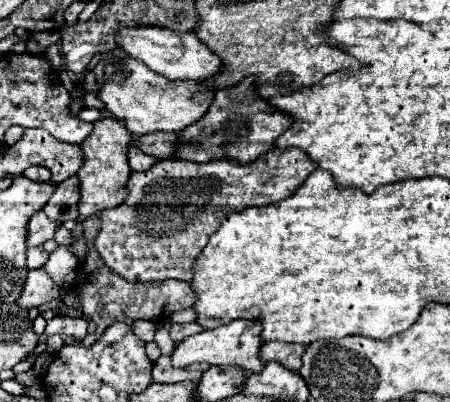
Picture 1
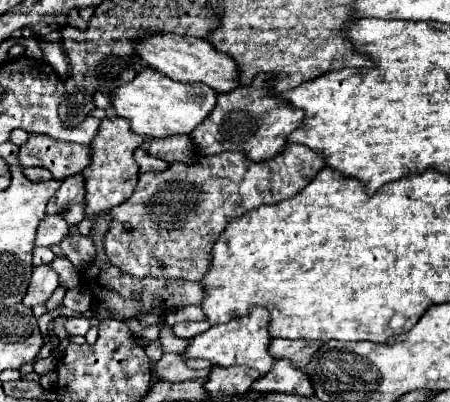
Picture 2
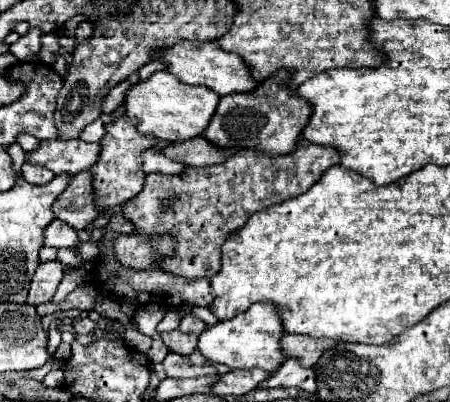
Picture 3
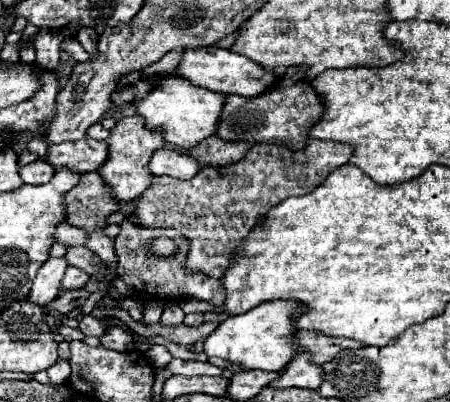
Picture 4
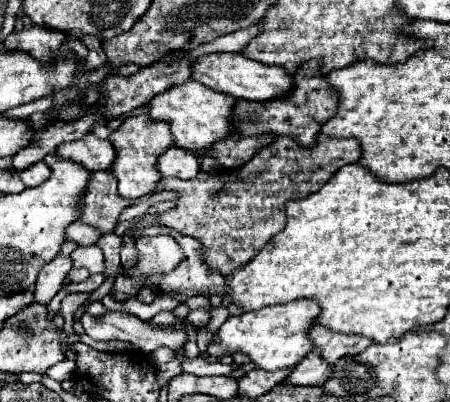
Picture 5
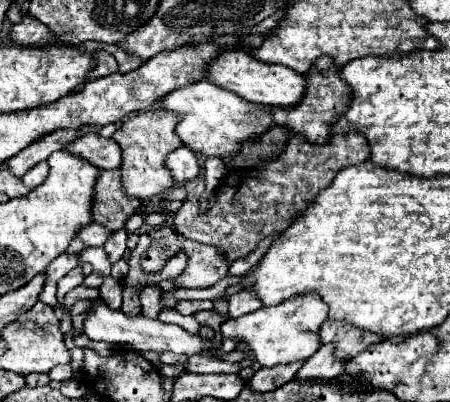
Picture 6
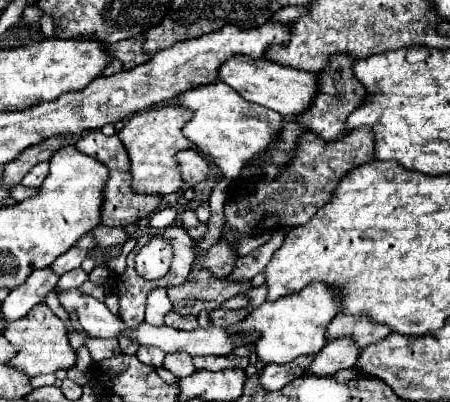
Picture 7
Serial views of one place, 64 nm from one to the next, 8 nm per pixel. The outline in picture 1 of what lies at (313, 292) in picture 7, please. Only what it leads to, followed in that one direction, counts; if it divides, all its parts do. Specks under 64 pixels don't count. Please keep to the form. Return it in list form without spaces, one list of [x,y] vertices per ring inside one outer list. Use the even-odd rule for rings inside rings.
[[[232,320],[230,324],[224,324],[220,328],[188,336],[182,342],[178,342],[174,352],[170,354],[172,366],[186,368],[196,362],[206,362],[210,366],[236,366],[244,372],[260,372],[260,368],[264,368],[264,362],[256,356],[256,352],[262,346],[260,330],[262,328],[260,324],[256,324],[256,320]]]

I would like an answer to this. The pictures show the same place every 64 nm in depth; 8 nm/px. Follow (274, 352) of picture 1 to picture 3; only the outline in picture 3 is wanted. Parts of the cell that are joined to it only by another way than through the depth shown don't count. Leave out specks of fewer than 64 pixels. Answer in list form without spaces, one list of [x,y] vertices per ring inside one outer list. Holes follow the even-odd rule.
[[[284,336],[280,340],[280,350],[286,358],[300,360],[302,366],[310,368],[316,364],[316,360],[322,356],[322,352],[332,346],[332,340],[328,338],[308,338],[308,336]]]

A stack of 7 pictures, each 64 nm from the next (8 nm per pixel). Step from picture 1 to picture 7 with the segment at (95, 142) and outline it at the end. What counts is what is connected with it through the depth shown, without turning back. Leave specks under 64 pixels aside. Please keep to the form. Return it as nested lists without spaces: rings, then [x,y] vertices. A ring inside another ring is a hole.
[[[160,106],[150,108],[140,114],[134,114],[116,136],[122,140],[132,170],[132,190],[136,194],[172,194],[182,190],[182,178],[176,170],[176,152],[192,148],[192,142],[186,140],[180,128],[192,118],[192,112],[176,106]]]

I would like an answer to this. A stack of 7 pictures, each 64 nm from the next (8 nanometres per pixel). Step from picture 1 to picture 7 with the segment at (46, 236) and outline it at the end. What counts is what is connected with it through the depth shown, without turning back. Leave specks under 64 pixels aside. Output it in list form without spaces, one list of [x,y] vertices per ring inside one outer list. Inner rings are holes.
[[[98,224],[88,234],[94,238],[96,246],[102,246],[102,248],[108,248],[112,244],[124,244],[128,240],[128,234],[124,230],[110,228],[110,226],[104,226],[104,224]]]

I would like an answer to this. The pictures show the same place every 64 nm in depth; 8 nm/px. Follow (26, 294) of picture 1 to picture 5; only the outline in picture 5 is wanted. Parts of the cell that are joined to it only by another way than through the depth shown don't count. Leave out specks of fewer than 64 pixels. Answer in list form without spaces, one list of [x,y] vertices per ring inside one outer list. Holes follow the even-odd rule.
[[[56,256],[52,262],[44,264],[34,284],[34,302],[48,304],[56,296],[56,292],[62,288],[62,282],[66,274],[70,272],[70,268],[72,268],[72,260],[64,256]]]

